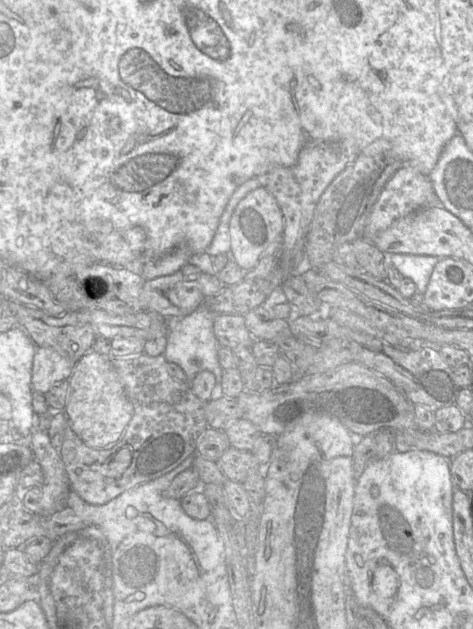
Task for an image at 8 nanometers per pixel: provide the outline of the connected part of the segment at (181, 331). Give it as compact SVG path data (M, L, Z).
M203 304L185 317L167 320L169 332L164 357L168 363L174 362L181 366L190 384L200 372L205 370L212 372L216 382L221 384L224 369L218 361L220 343L213 330L216 315Z

